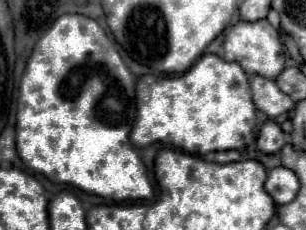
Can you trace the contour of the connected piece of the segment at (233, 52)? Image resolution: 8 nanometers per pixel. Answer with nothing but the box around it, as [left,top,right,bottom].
[225,19,285,79]

